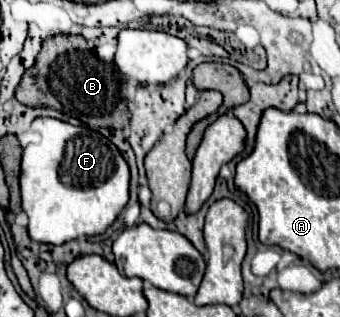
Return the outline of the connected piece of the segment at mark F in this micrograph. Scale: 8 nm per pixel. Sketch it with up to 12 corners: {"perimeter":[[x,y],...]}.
{"perimeter":[[35,118],[19,175],[29,236],[105,232],[129,166],[87,126]]}

